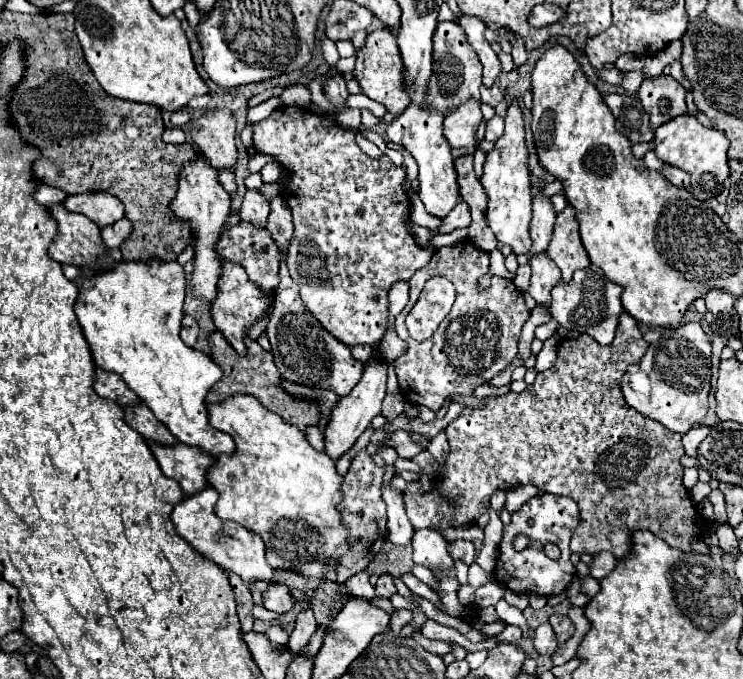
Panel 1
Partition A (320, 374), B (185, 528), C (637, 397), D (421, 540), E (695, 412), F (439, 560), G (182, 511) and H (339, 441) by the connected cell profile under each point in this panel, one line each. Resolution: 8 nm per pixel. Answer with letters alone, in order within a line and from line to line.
A
B G
C E
D F
H

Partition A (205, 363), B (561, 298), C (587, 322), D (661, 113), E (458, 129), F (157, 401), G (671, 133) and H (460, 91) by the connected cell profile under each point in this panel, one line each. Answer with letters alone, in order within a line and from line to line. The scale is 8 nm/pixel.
A F
B C
D
E
G
H

